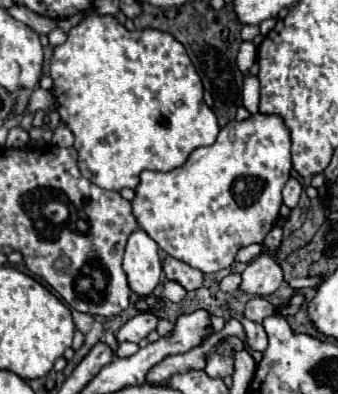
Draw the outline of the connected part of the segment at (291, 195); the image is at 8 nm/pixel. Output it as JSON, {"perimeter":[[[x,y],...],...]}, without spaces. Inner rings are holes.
{"perimeter":[[[289,178],[289,182],[287,182],[285,188],[283,188],[283,202],[285,202],[289,208],[297,206],[301,192],[303,192],[303,188],[301,188],[299,180],[297,180],[297,178]]]}

